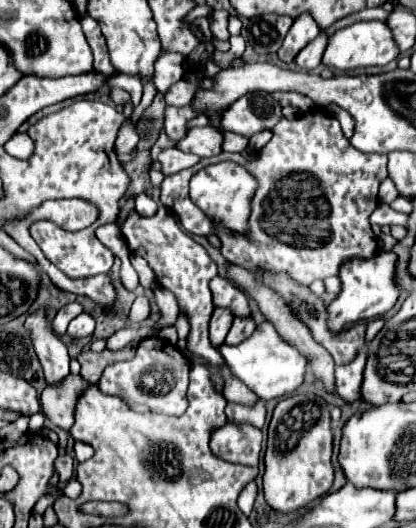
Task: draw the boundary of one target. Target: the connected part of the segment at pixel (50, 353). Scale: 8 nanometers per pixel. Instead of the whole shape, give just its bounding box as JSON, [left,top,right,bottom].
[25,308,69,385]

